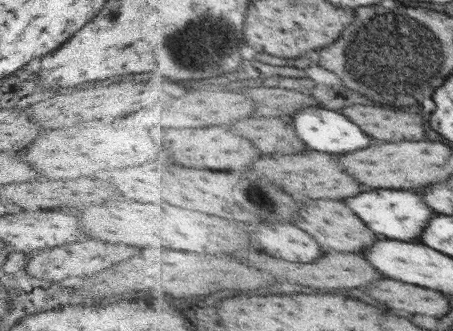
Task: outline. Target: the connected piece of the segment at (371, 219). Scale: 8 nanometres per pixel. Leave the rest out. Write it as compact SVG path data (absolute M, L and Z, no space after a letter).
M371 190L371 192L361 192L353 198L347 198L349 208L373 230L379 232L391 240L417 240L427 226L427 222L433 216L433 210L413 192L401 192L401 190Z

